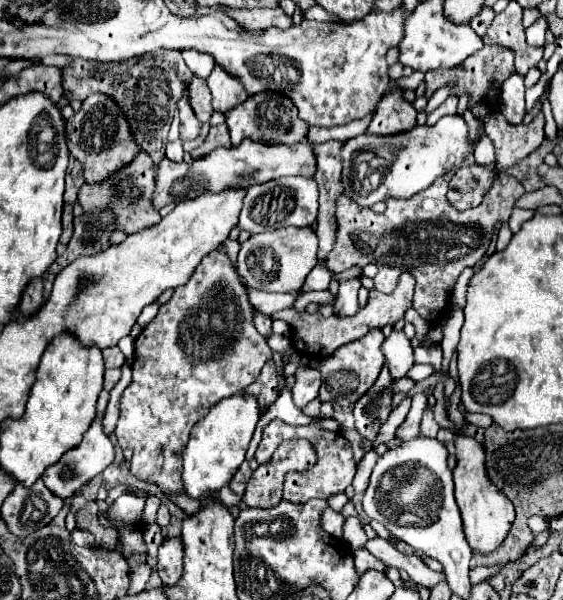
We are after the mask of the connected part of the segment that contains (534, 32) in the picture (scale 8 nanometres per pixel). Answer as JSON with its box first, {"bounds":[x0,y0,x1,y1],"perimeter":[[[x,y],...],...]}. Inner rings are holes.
{"bounds":[527,16,547,46],"perimeter":[[[541,16],[527,28],[527,42],[531,46],[543,46],[545,44],[545,32],[547,32],[547,20]]]}

